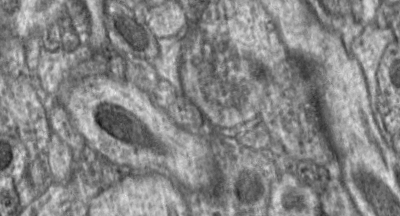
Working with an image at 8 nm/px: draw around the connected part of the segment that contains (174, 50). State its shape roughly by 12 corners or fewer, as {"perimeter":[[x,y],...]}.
{"perimeter":[[157,39],[153,60],[160,79],[184,96],[180,63],[182,41]]}

